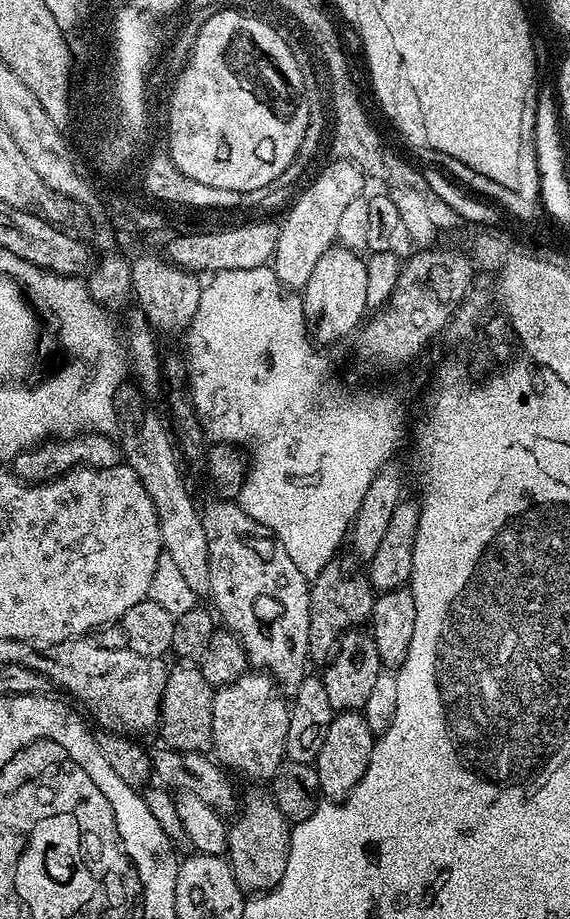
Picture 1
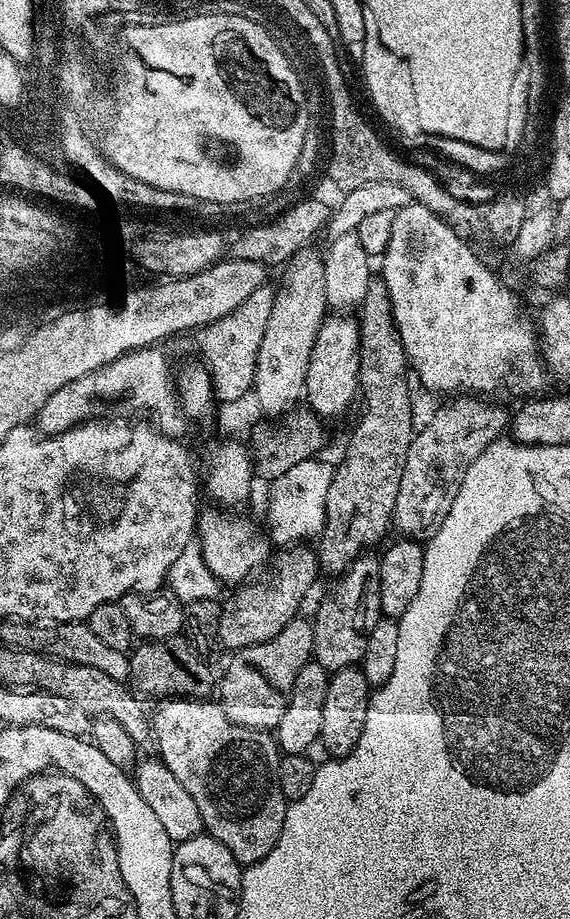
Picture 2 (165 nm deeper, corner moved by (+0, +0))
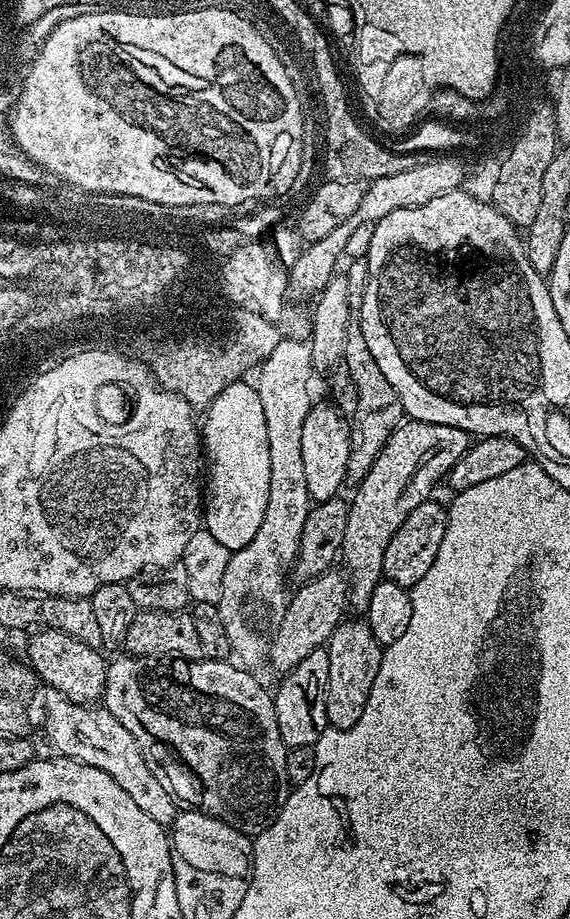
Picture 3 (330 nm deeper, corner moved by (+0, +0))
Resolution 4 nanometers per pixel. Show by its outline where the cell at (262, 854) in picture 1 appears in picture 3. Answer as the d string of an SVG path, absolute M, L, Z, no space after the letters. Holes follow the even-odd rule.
M120 654L120 657L109 663L108 673L106 674L106 686L104 687L104 695L102 697L103 707L108 709L110 714L114 714L114 718L120 717L120 714L126 716L126 710L130 714L136 714L140 722L144 722L144 726L154 732L160 738L170 738L171 749L178 759L185 763L189 769L197 776L203 786L203 802L201 809L208 811L212 816L218 817L219 820L226 821L228 825L234 826L244 835L254 836L272 824L281 810L281 806L285 804L290 791L288 783L288 775L286 774L286 758L288 757L288 749L282 742L281 735L278 731L277 715L274 713L274 698L271 691L268 691L248 672L247 669L225 660L206 660L199 659L188 661L180 657L172 659L149 657L149 656L129 656Z

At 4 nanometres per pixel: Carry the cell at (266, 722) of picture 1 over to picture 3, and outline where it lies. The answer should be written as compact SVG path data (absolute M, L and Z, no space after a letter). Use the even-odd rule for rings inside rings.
M329 570L320 576L313 576L311 580L301 583L300 589L291 593L288 609L282 618L282 626L272 636L272 651L270 661L280 674L290 671L306 654L316 648L324 648L336 625L345 619L344 608L348 603L348 582L339 571Z

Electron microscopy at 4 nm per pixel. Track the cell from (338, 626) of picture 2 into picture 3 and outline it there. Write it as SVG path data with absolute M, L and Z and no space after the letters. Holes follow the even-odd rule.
M405 419L388 437L383 450L372 464L372 469L362 477L356 488L356 493L350 496L348 517L346 518L346 538L340 547L339 559L344 560L343 571L348 582L348 603L354 609L367 609L370 594L374 594L374 586L378 586L384 570L386 546L390 546L390 538L398 534L398 526L406 522L410 510L422 502L426 502L433 495L436 483L447 477L449 470L466 454L470 443L470 433L458 430L458 426L442 426L436 422L422 422L421 420Z

